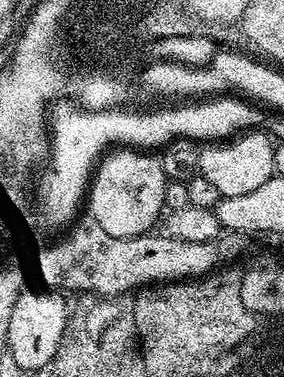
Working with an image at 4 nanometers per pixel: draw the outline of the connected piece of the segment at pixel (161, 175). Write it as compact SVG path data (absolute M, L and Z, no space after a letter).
M122 147L100 159L88 188L89 216L115 238L145 236L163 214L167 177L159 158L152 153Z

